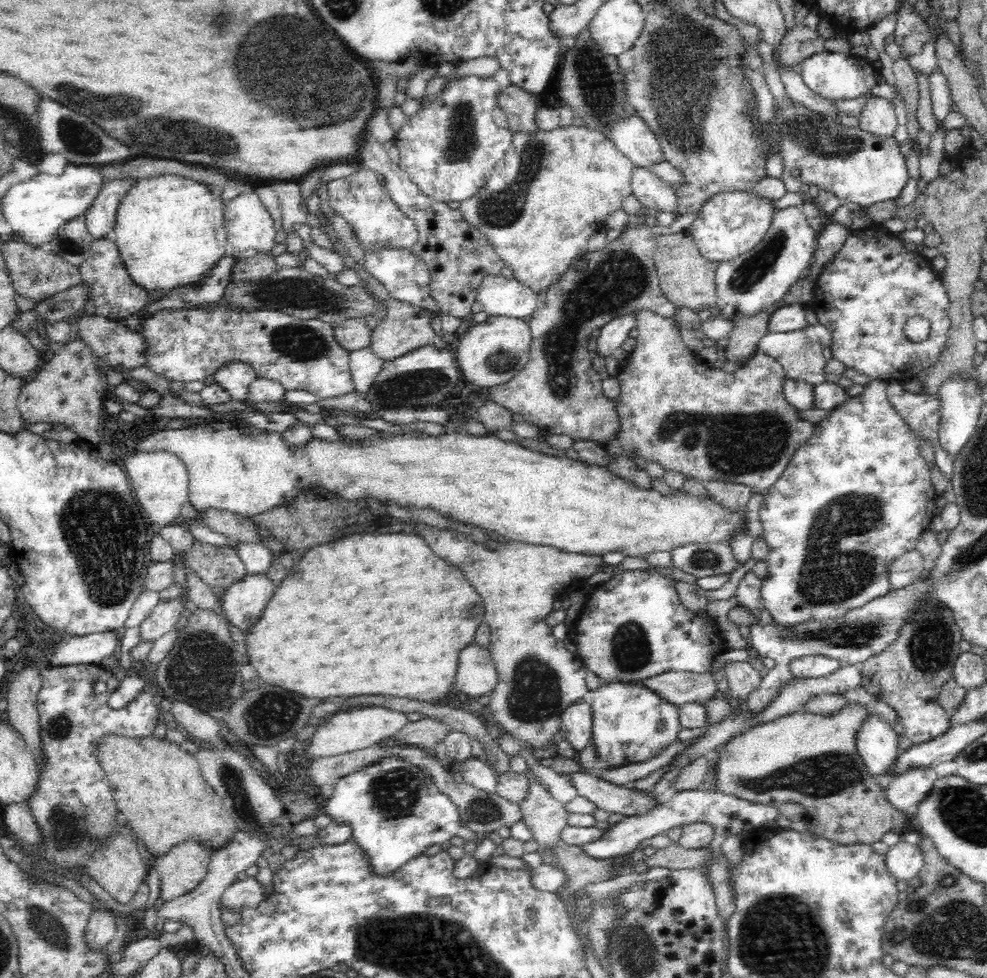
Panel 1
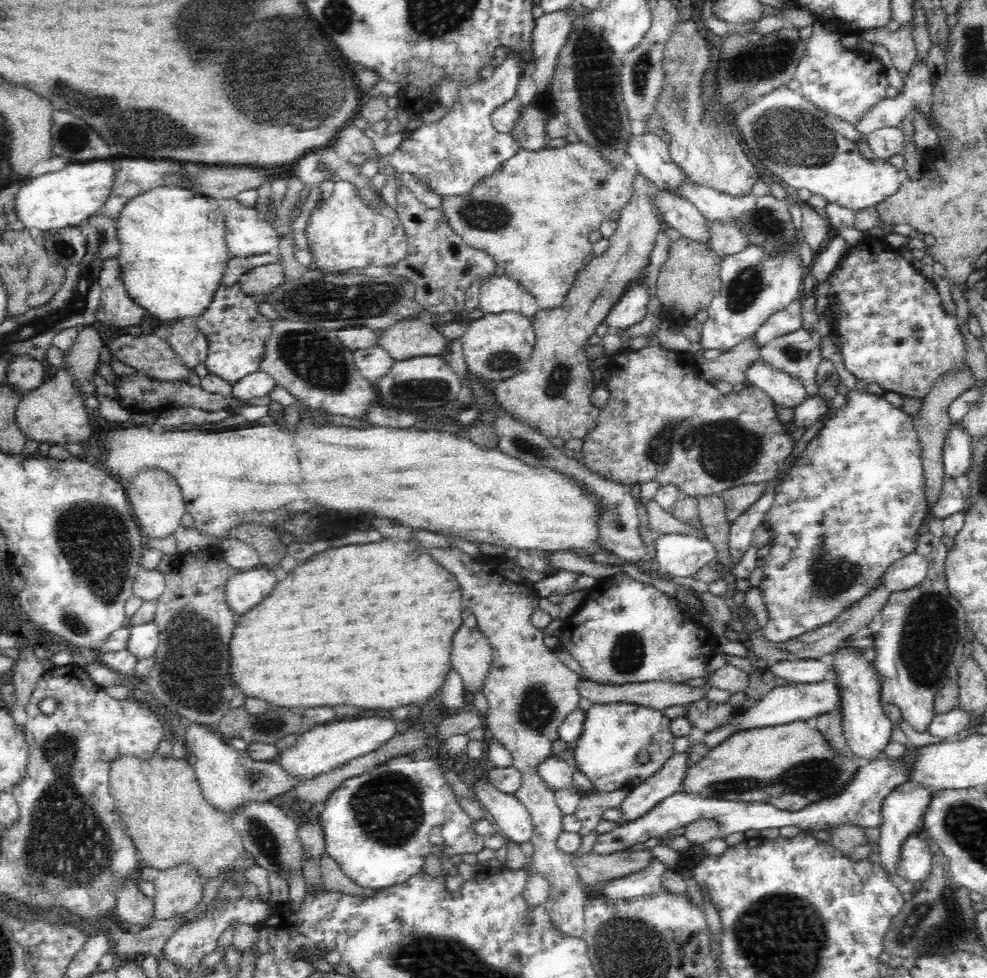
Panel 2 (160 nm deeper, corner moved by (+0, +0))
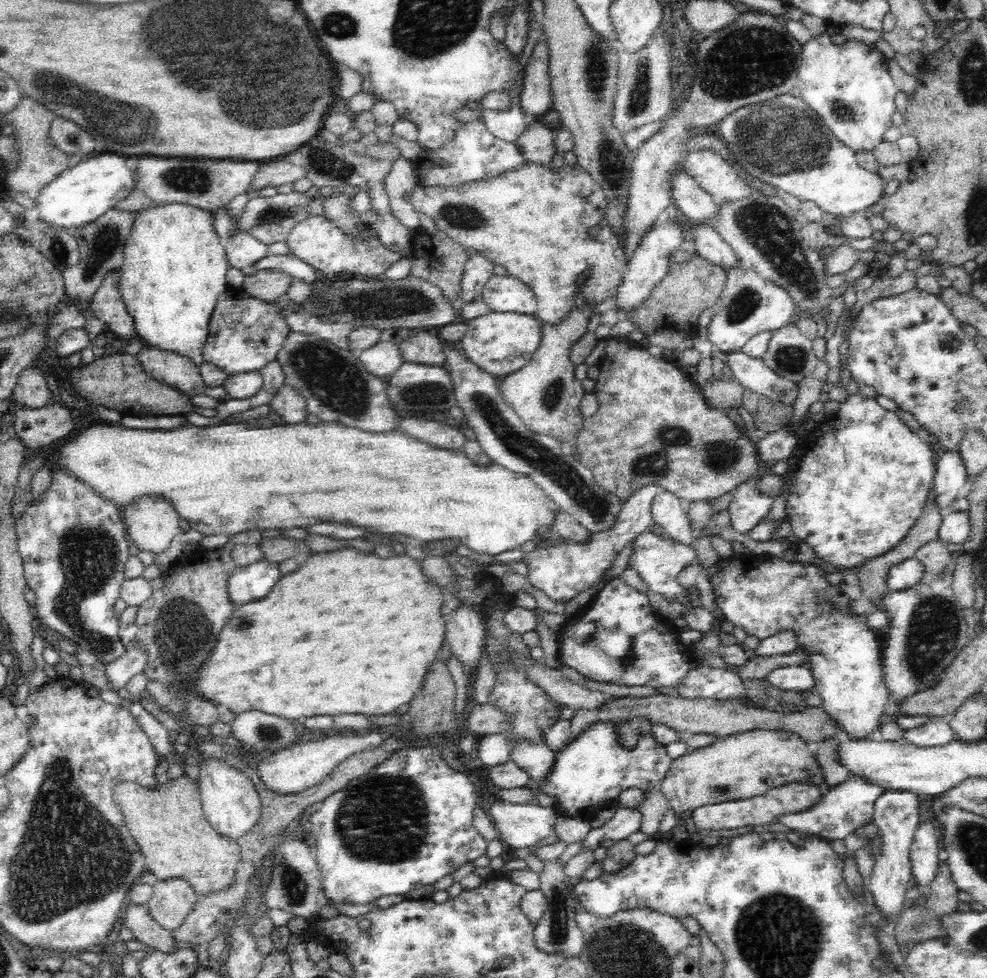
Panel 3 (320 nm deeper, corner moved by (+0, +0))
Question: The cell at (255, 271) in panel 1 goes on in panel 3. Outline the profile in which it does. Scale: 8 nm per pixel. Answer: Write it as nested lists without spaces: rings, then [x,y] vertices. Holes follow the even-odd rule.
[[[257,270],[245,276],[242,288],[254,298],[277,304],[285,295],[292,277],[276,270]]]

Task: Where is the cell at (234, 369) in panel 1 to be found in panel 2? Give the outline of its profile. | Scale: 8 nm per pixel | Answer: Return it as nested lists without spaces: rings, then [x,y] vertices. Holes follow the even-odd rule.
[[[238,283],[230,288],[221,284],[208,308],[196,319],[197,327],[209,341],[209,353],[205,360],[207,370],[231,385],[260,369],[263,343],[270,334],[271,324],[270,319],[259,313],[257,304],[251,295],[243,292]]]

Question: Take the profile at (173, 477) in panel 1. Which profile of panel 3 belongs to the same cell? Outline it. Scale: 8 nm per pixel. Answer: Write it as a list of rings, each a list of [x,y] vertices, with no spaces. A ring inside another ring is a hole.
[[[144,496],[138,498],[136,502],[132,502],[126,510],[124,510],[123,521],[127,526],[127,536],[140,551],[149,551],[158,555],[165,552],[172,539],[181,532],[180,530],[180,517],[177,510],[166,502],[162,496]]]

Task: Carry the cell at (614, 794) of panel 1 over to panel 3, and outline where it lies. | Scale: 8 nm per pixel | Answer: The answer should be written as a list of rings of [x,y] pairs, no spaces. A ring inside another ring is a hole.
[[[518,741],[510,747],[511,760],[528,773],[531,784],[537,785],[549,775],[556,754],[544,742]]]

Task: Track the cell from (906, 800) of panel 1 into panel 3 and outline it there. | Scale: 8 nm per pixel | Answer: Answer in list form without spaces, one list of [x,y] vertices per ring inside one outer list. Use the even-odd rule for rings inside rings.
[[[907,790],[884,791],[876,800],[873,808],[873,821],[880,831],[880,852],[875,859],[873,872],[870,877],[870,893],[874,895],[874,906],[882,911],[893,924],[908,907],[906,902],[906,888],[912,878],[912,863],[909,859],[909,848],[919,825],[918,795]]]

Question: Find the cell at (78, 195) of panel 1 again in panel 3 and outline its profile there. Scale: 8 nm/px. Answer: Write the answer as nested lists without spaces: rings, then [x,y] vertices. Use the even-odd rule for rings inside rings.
[[[98,152],[87,161],[62,171],[56,178],[40,188],[38,212],[40,218],[55,228],[66,228],[72,231],[75,227],[94,222],[100,216],[116,209],[115,203],[124,200],[131,192],[135,182],[135,169],[132,162],[126,162],[124,156]]]

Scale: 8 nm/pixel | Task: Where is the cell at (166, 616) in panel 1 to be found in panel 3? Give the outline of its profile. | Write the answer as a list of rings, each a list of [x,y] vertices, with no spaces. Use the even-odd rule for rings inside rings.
[[[132,641],[126,645],[124,654],[120,658],[116,658],[109,665],[106,664],[104,674],[106,674],[108,682],[112,684],[112,690],[118,692],[132,676],[143,672],[146,663],[145,648],[139,642]]]

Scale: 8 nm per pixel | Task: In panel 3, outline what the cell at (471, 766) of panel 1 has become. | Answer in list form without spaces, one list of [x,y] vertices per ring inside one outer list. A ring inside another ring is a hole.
[[[500,798],[490,807],[498,838],[511,849],[530,848],[542,842],[555,825],[559,813],[551,807],[512,804]]]

